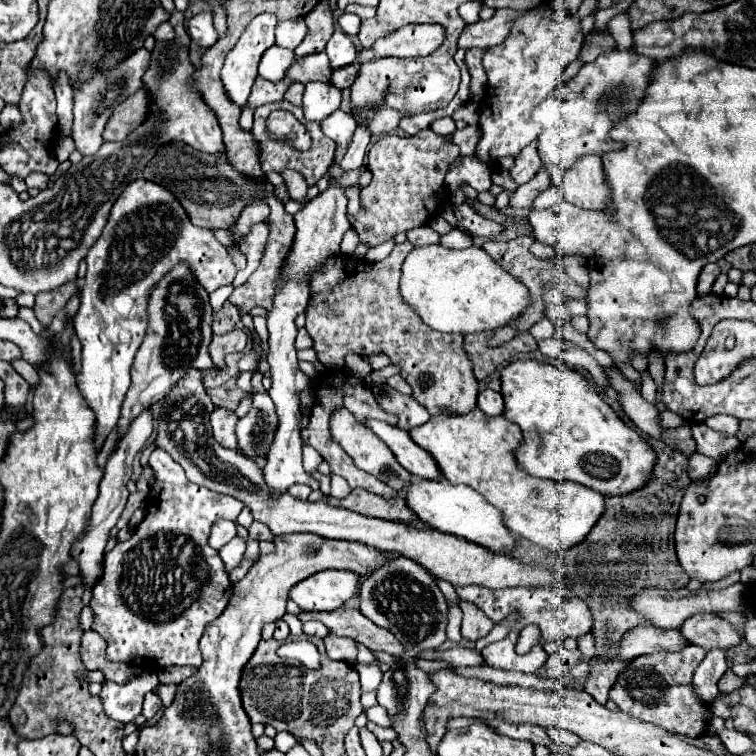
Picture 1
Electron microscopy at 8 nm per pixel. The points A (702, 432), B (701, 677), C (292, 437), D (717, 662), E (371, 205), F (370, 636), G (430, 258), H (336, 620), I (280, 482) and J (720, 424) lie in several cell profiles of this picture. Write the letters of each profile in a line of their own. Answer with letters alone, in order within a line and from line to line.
A
B D
C I
E
F H
G
J

